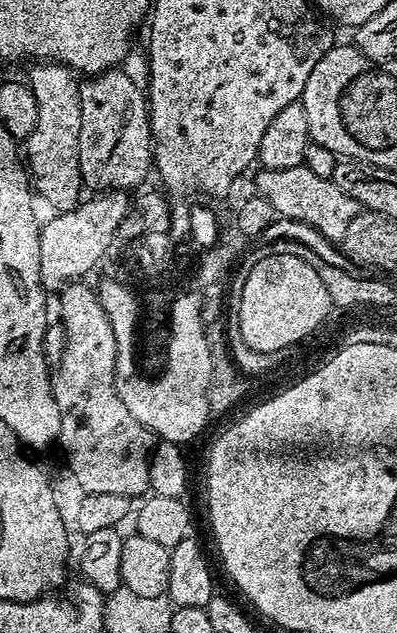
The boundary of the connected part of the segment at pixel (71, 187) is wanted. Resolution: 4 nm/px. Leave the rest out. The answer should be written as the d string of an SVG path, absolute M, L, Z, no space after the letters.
M36 62L31 65L32 73L26 77L26 83L31 88L38 102L38 122L26 141L26 167L30 179L38 193L57 213L70 212L81 203L82 181L80 179L80 155L78 154L78 134L82 130L82 106L80 105L80 84L72 69L55 62Z

